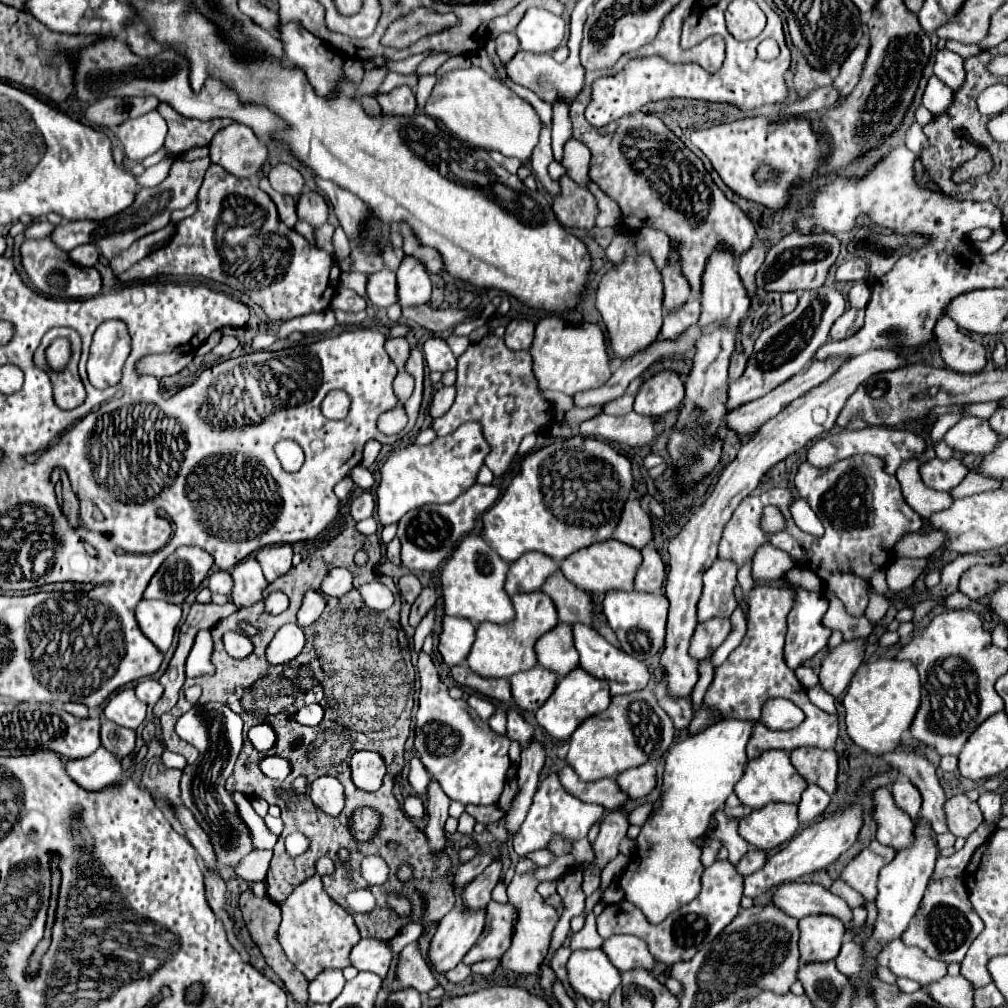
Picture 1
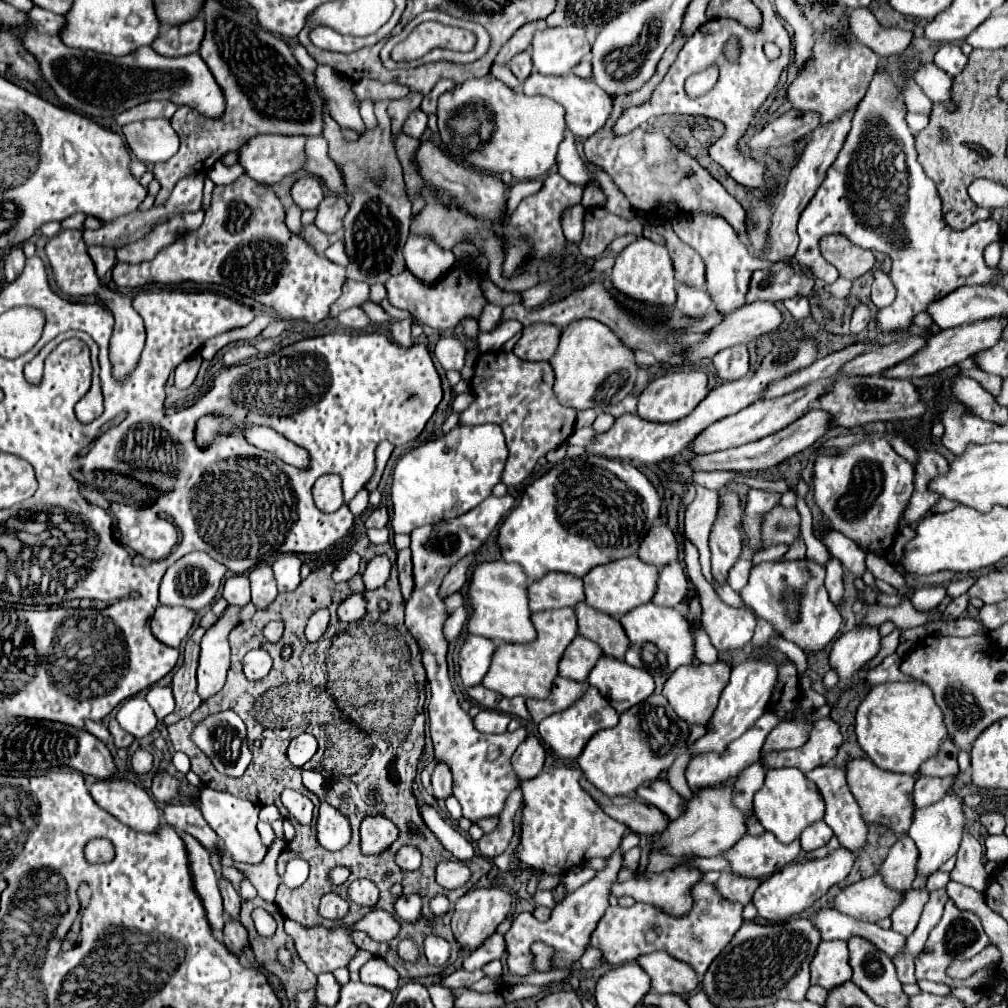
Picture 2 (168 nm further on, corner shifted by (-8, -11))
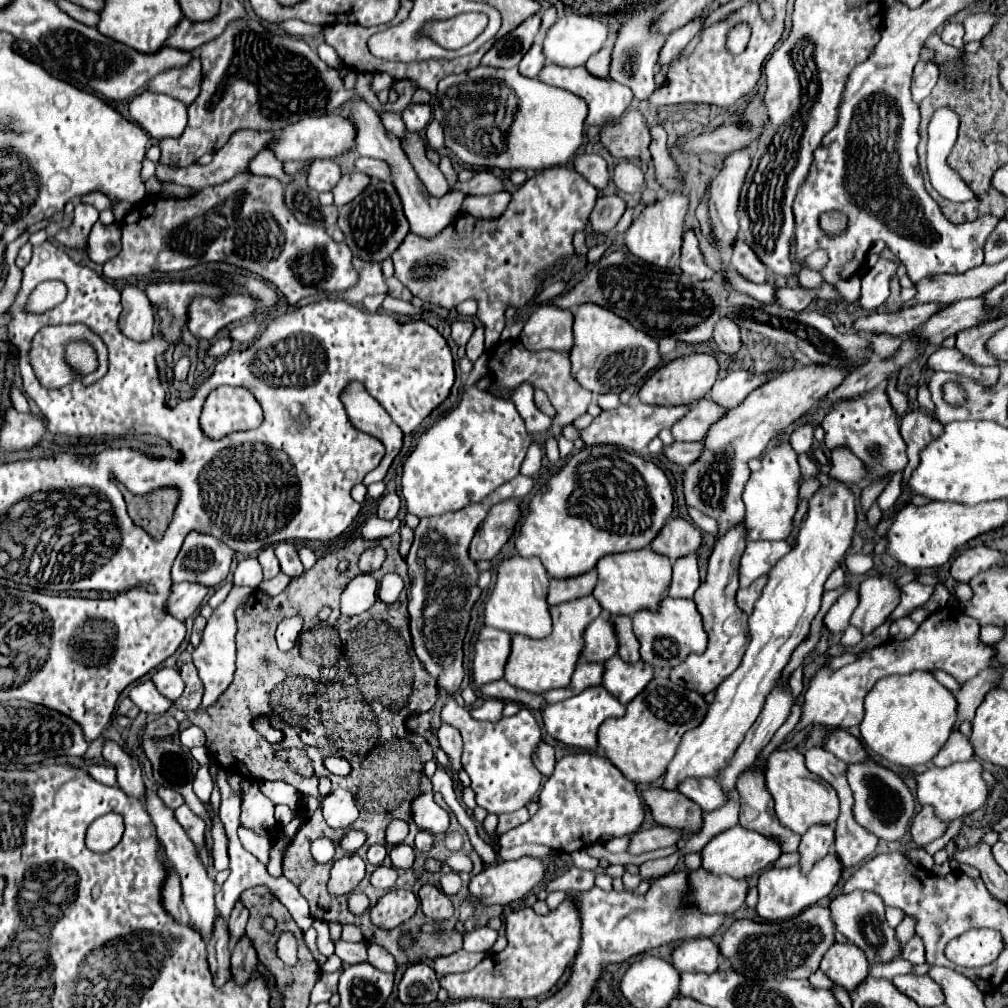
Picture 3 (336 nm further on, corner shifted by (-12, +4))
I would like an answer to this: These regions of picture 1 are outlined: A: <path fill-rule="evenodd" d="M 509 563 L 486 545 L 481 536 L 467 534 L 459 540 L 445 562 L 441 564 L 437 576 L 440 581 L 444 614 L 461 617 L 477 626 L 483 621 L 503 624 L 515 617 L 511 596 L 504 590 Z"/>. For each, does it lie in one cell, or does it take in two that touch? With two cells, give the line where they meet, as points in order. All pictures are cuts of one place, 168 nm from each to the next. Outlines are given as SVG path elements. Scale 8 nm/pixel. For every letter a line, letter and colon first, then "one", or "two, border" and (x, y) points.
A: one

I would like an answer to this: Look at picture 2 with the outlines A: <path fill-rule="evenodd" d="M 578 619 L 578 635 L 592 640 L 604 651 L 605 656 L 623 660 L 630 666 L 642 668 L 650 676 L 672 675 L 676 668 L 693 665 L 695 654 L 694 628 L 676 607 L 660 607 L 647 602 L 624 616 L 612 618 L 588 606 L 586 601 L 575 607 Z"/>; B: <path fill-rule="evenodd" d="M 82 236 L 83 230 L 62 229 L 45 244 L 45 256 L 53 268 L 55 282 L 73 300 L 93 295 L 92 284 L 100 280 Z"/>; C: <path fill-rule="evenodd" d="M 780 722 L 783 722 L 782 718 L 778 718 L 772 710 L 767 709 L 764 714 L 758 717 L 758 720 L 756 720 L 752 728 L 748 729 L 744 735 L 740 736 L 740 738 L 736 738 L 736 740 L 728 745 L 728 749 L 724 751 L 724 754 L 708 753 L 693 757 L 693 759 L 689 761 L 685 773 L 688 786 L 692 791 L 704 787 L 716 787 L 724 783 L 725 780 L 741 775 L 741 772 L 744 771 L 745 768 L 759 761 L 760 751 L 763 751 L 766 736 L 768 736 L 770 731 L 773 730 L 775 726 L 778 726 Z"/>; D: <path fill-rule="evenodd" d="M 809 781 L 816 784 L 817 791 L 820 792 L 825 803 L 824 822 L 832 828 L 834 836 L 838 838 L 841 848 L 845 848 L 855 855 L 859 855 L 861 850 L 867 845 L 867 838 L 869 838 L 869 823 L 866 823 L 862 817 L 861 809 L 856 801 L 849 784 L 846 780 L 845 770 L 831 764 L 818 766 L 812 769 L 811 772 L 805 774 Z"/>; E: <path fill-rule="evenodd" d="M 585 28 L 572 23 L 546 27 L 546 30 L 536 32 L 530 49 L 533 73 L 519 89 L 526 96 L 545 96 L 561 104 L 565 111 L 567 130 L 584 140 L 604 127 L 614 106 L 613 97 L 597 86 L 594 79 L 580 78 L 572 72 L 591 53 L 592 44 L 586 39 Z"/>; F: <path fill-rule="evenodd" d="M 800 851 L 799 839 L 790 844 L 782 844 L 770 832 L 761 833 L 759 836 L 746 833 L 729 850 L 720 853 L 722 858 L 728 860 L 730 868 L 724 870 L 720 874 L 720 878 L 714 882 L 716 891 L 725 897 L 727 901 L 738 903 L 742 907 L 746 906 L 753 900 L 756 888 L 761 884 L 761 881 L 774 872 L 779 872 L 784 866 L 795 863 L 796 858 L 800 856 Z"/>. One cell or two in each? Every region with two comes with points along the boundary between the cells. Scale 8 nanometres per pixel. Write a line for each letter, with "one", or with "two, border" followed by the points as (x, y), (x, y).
A: two, border (619, 619), (628, 639), (628, 646), (624, 653), (625, 660)
B: one
C: one
D: one
E: two, border (533, 71), (535, 70), (546, 75), (564, 75), (571, 72)
F: two, border (730, 870), (733, 875), (756, 878), (760, 881)

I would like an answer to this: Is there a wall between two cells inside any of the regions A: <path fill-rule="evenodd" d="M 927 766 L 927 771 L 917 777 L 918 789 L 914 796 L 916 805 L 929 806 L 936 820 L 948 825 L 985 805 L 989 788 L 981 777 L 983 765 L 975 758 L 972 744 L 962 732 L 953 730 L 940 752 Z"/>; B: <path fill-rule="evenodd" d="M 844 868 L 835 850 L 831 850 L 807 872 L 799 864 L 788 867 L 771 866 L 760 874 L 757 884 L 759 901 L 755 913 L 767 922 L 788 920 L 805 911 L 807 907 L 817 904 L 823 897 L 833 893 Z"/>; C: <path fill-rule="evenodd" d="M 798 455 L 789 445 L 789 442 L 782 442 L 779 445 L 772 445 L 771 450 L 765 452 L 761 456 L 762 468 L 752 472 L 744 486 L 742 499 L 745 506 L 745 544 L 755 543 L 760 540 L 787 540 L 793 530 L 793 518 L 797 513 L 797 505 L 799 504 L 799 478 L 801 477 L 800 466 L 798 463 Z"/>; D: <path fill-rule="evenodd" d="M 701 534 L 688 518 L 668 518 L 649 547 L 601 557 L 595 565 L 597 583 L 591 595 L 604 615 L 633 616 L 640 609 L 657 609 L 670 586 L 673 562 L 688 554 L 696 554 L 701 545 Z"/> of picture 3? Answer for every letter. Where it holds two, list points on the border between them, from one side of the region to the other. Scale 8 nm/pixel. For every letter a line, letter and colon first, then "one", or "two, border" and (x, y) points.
A: two, border (974, 758), (942, 767), (928, 766)
B: one
C: one
D: two, border (648, 547), (665, 555), (672, 562)

